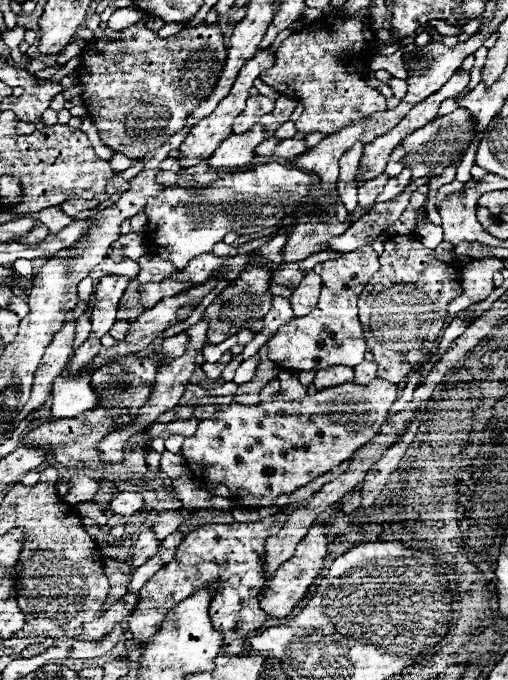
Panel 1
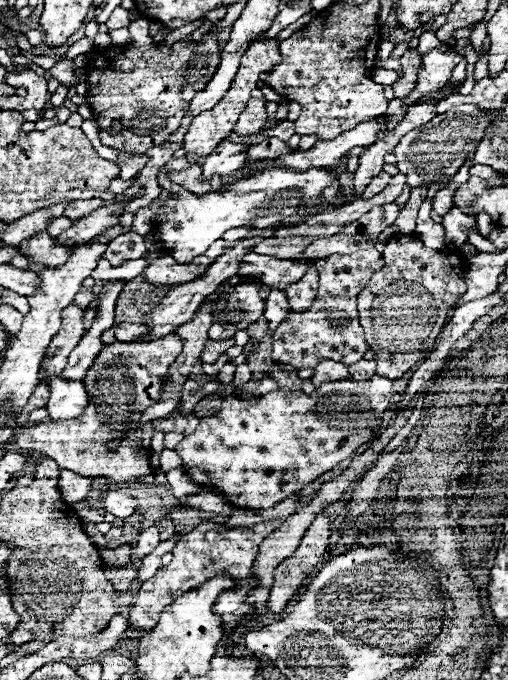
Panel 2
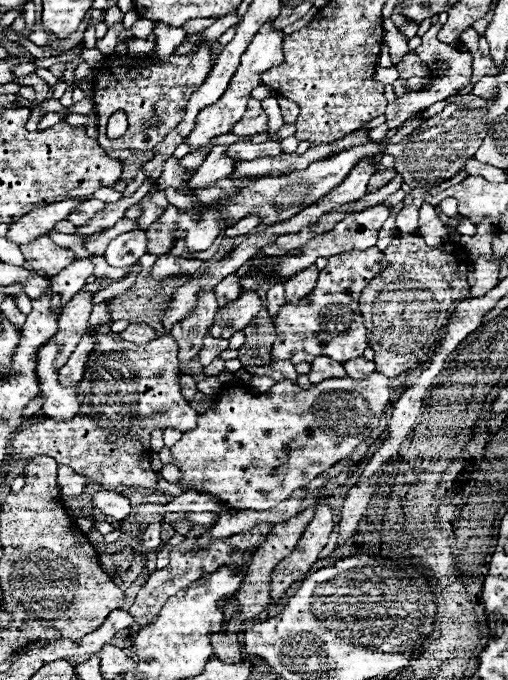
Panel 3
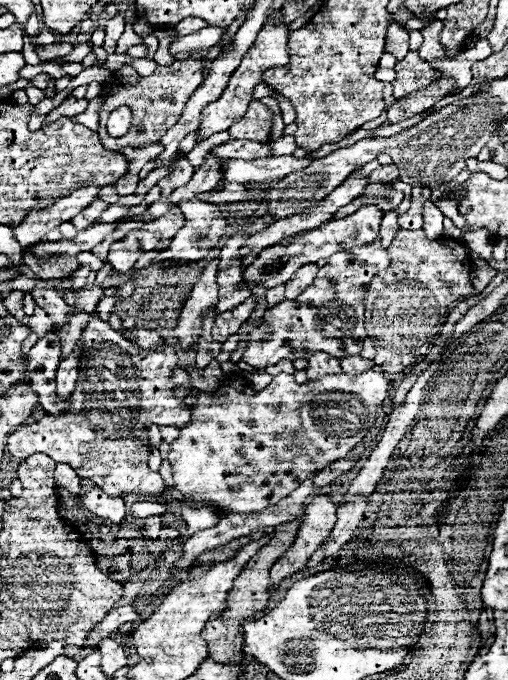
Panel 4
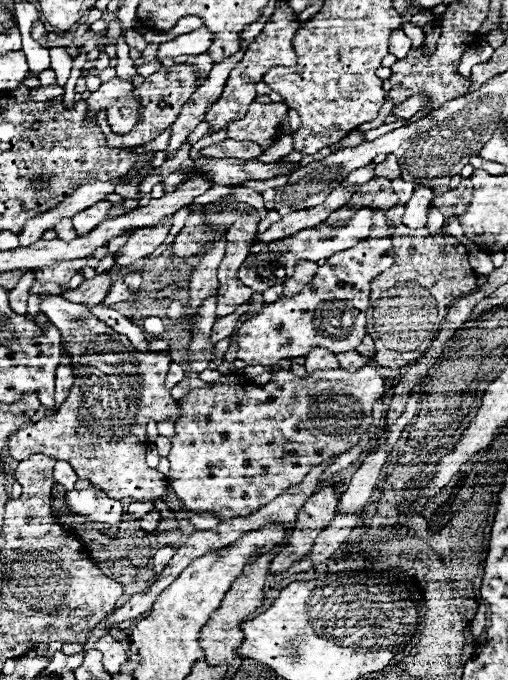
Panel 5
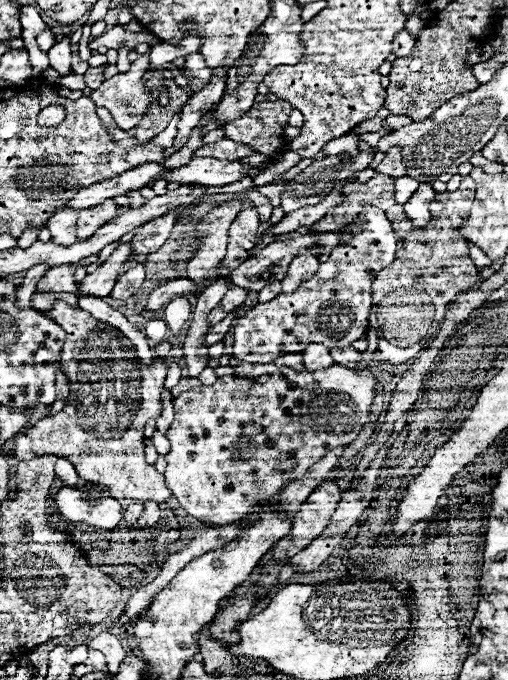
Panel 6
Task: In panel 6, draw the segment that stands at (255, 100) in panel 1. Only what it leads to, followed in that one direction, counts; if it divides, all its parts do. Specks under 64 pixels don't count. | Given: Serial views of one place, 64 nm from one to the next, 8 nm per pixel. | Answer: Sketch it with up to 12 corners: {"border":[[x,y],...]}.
{"border":[[254,102],[224,126],[226,138],[274,156],[284,146],[292,106]]}

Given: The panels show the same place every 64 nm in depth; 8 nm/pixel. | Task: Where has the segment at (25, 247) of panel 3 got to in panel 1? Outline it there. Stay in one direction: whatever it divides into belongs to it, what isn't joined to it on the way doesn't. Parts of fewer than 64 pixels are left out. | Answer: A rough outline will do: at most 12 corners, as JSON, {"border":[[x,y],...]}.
{"border":[[36,224],[28,234],[20,236],[22,244],[36,244],[48,236],[46,224]]}

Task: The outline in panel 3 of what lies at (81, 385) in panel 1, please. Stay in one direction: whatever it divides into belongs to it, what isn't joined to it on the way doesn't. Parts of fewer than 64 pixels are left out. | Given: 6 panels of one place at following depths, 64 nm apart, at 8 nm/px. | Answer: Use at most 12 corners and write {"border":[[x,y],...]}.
{"border":[[48,342],[38,350],[38,382],[44,392],[44,414],[70,420],[82,402],[78,386],[60,386]]}

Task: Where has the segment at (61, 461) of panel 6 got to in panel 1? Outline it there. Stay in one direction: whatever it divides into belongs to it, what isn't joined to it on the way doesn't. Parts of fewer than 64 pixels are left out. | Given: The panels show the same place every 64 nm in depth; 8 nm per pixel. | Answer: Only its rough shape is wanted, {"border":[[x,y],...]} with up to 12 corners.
{"border":[[72,476],[70,494],[72,506],[90,502],[100,488],[98,480]]}

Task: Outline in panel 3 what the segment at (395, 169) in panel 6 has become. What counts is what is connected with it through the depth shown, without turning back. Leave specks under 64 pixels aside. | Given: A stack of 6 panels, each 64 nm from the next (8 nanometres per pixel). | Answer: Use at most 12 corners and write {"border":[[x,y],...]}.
{"border":[[378,170],[368,182],[368,192],[386,186],[396,172]]}

